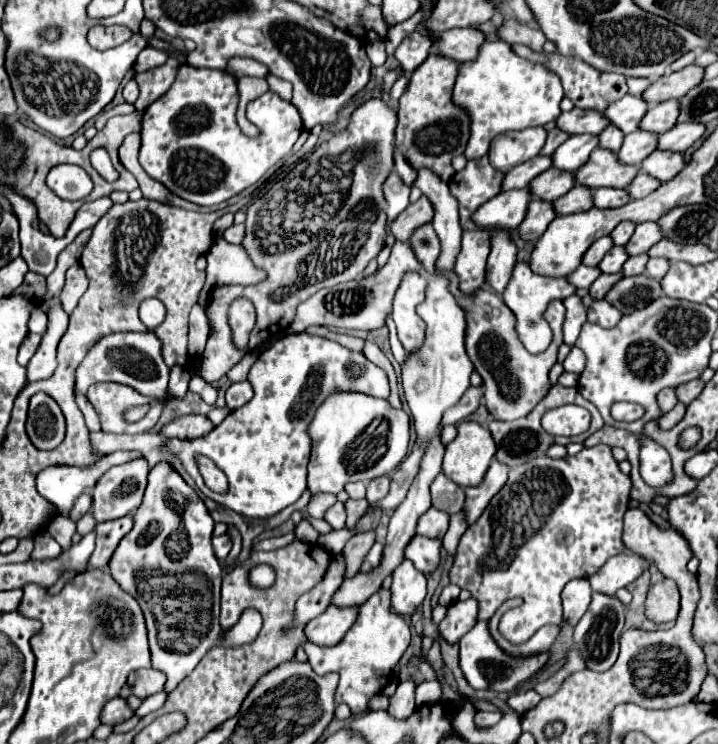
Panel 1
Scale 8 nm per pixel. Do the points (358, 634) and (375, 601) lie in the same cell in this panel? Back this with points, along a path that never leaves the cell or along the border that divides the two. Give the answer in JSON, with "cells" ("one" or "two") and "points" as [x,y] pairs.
{"cells":"one","points":[[369,613]]}

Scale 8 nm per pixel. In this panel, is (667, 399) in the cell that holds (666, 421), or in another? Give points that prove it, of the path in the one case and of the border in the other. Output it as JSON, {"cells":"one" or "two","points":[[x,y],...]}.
{"cells":"two","points":[[661,414],[665,414],[666,412],[672,410],[672,408],[675,408],[679,401]]}

